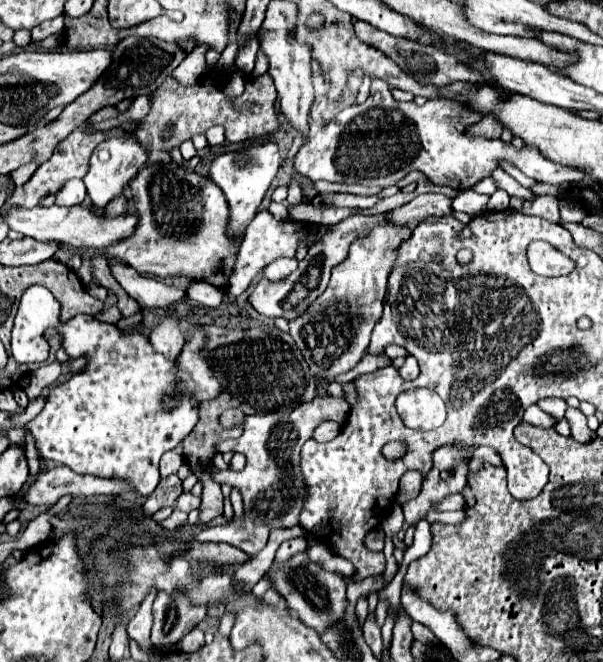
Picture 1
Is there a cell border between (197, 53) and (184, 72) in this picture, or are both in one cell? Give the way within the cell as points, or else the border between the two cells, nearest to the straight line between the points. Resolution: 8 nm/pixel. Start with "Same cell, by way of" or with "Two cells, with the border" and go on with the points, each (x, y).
Same cell, by way of (193, 63)

